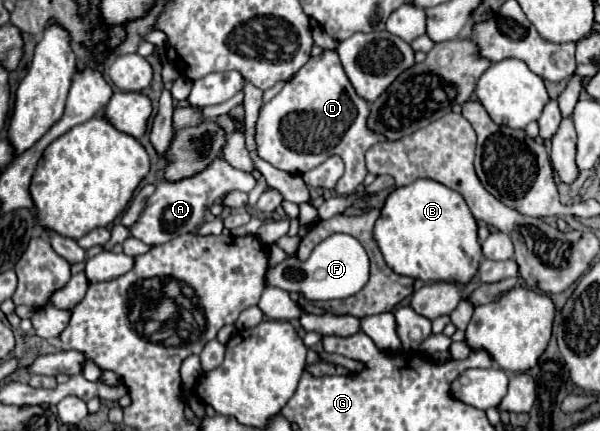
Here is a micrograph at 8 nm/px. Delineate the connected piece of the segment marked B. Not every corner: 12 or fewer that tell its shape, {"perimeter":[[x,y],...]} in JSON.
{"perimeter":[[415,180],[375,224],[387,266],[469,284],[483,258],[455,190]]}

